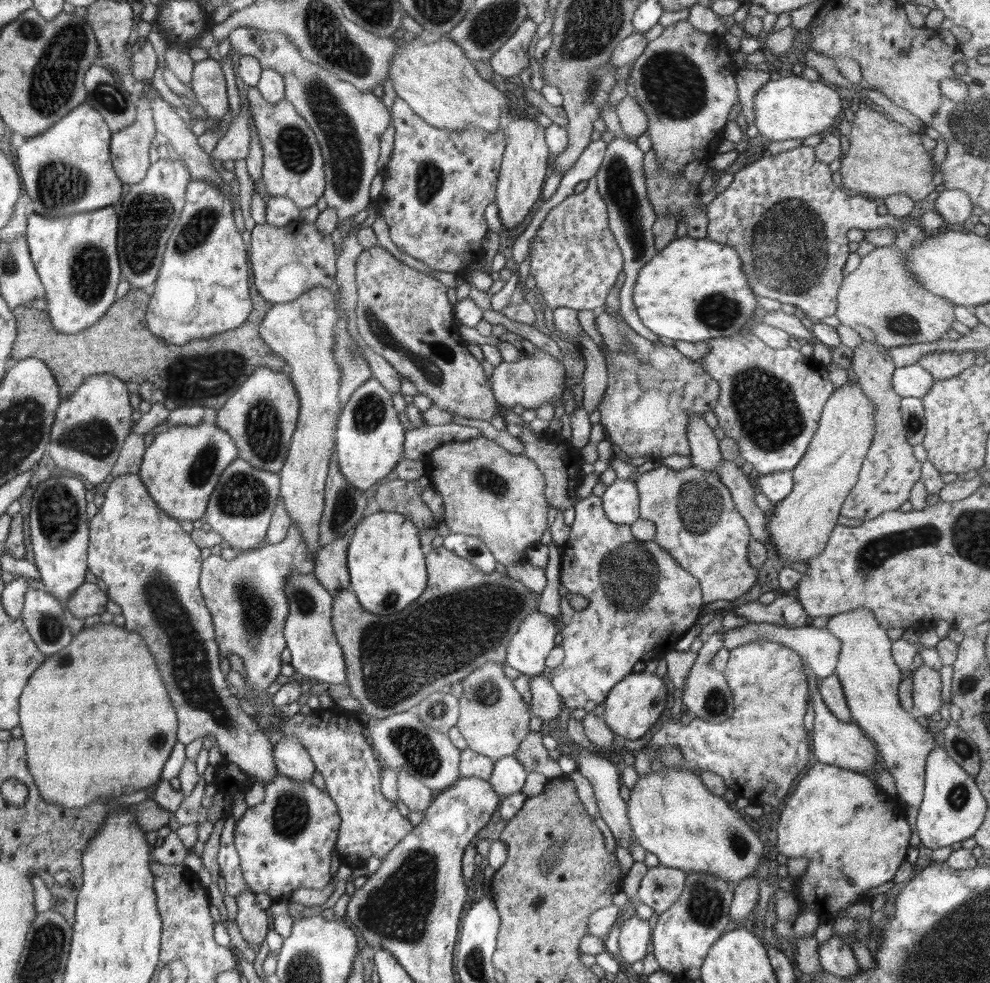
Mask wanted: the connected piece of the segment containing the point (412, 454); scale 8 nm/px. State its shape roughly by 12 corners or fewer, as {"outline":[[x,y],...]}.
{"outline":[[454,423],[409,428],[402,458],[423,460],[445,442],[474,439]]}

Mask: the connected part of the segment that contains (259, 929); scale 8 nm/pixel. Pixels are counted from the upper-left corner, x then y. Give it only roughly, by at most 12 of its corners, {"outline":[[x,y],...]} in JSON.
{"outline":[[255,893],[235,897],[237,925],[249,944],[264,942],[270,922]]}

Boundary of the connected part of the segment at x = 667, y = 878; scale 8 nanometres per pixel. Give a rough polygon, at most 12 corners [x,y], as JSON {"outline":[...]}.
{"outline":[[657,865],[648,869],[637,902],[656,914],[682,894],[687,873]]}

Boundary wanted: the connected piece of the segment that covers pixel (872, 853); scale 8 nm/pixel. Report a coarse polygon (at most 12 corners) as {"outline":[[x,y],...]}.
{"outline":[[821,762],[782,810],[779,855],[810,860],[799,914],[834,921],[892,881],[901,802]]}

